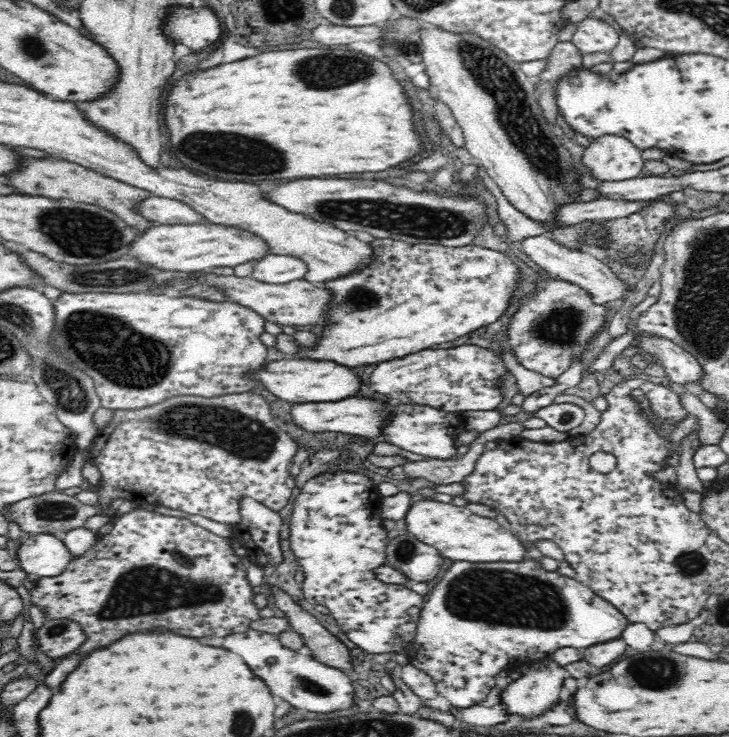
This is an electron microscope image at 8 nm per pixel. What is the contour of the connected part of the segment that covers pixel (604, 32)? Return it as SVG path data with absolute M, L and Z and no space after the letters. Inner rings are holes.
M584 19L571 38L581 56L591 53L611 53L618 44L618 32L599 19Z

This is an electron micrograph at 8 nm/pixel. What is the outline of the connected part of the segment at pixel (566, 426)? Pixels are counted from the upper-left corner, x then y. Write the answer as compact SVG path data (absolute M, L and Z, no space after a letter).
M550 404L539 409L536 416L546 421L549 427L569 434L569 431L580 426L585 419L585 411L576 404Z

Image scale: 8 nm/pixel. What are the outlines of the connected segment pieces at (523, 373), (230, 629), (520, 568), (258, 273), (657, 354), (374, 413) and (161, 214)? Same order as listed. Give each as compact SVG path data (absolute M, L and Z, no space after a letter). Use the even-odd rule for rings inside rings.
M502 349L497 353L502 359L502 362L505 363L506 370L516 379L518 391L524 397L528 397L530 394L537 392L540 388L554 384L554 379L532 372L518 364L516 357L514 357L514 354L510 350Z
M139 507L115 517L111 521L113 524L112 530L106 536L98 537L96 542L92 542L92 546L82 556L71 556L68 567L62 574L51 577L38 577L28 590L31 604L37 606L40 610L44 610L43 614L46 618L70 619L74 623L80 624L82 631L84 631L84 642L74 650L74 654L86 654L86 652L90 652L94 648L106 646L106 644L122 638L126 632L132 632L132 630L156 630L156 628L164 626L168 630L174 630L174 632L182 634L182 636L194 636L194 638L202 638L202 636L225 637L236 631L250 628L253 622L262 618L260 608L254 601L256 595L252 591L254 586L246 578L248 564L234 552L233 544L236 543L234 537L216 536L210 530L196 526L188 517L165 516Z
M524 556L518 562L478 563L452 561L424 602L412 645L406 650L409 664L429 674L437 691L456 708L465 709L490 694L494 677L502 670L522 668L532 661L549 658L564 647L588 648L614 640L629 625L616 607L597 595L588 585L558 571L546 571L540 561Z
M267 254L255 262L249 276L266 284L288 284L304 274L306 263L298 257Z
M662 337L640 338L641 352L649 356L648 362L657 362L665 368L668 378L676 384L701 383L703 368L697 357Z
M350 397L335 402L294 403L291 415L292 423L308 433L341 432L366 438L379 437L383 425L389 422L389 413L384 408L384 402L365 400L364 397Z
M154 195L141 202L136 202L134 211L138 211L147 221L159 222L160 225L191 225L192 222L198 222L200 218L203 218L200 213L180 201Z

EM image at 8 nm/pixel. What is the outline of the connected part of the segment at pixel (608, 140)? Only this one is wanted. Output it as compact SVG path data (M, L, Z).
M604 135L591 141L580 158L590 176L600 182L633 179L642 172L645 161L626 137Z

